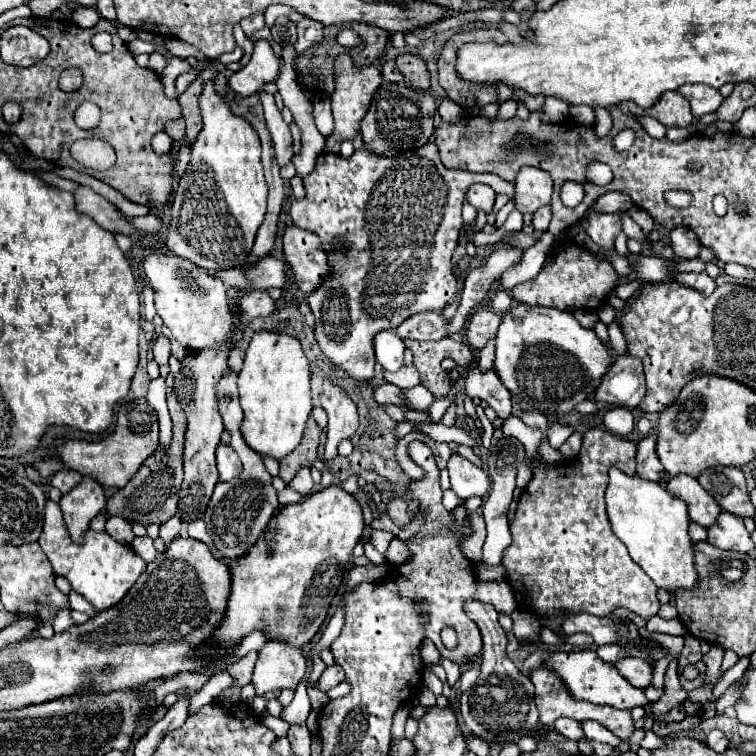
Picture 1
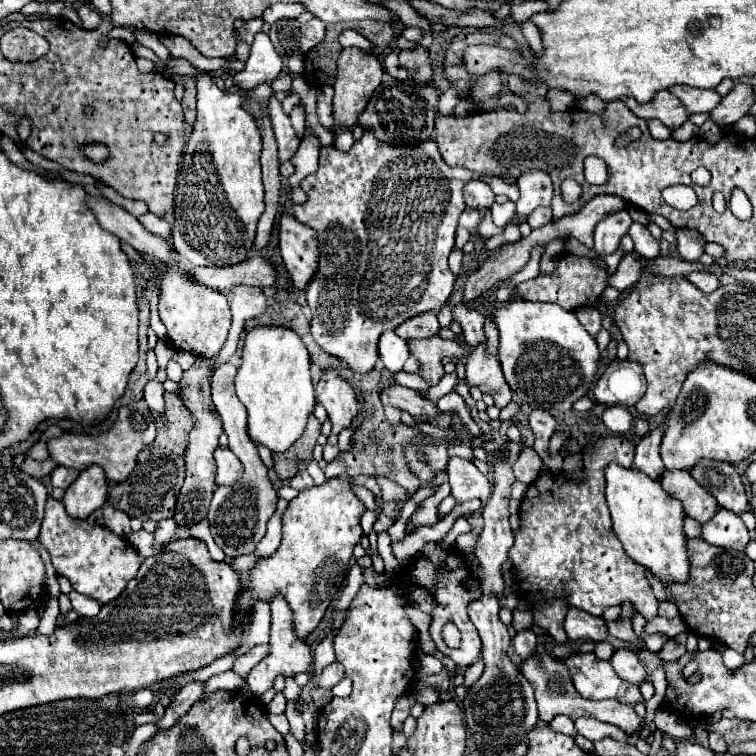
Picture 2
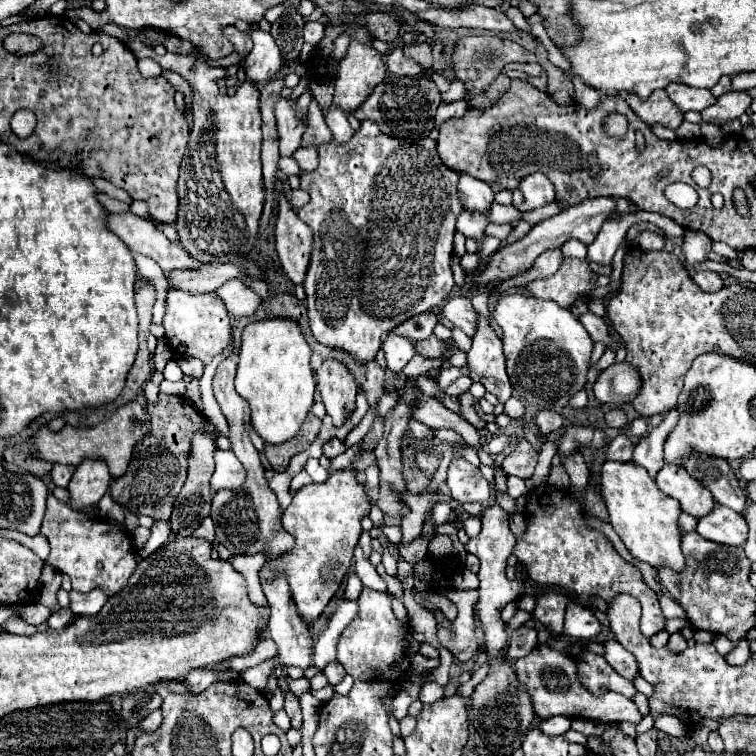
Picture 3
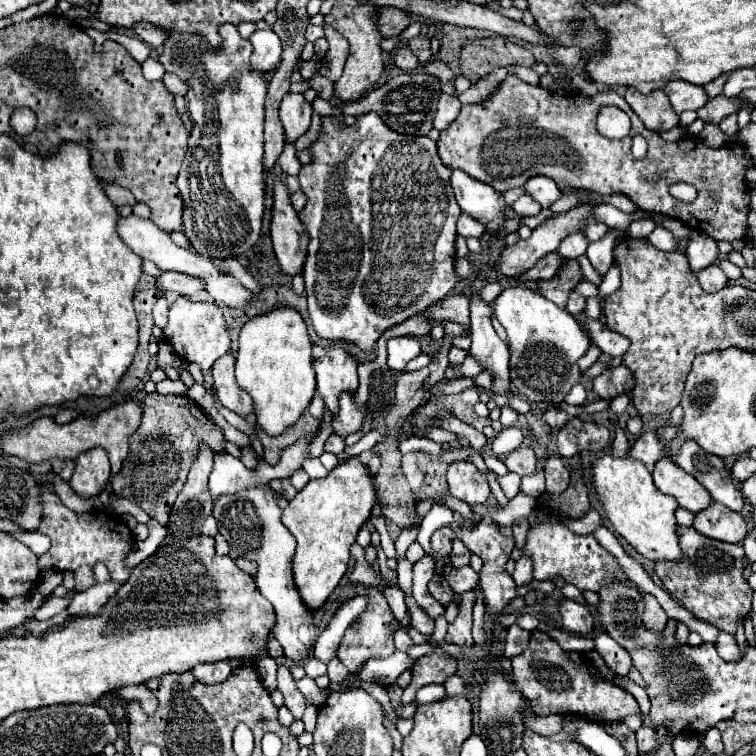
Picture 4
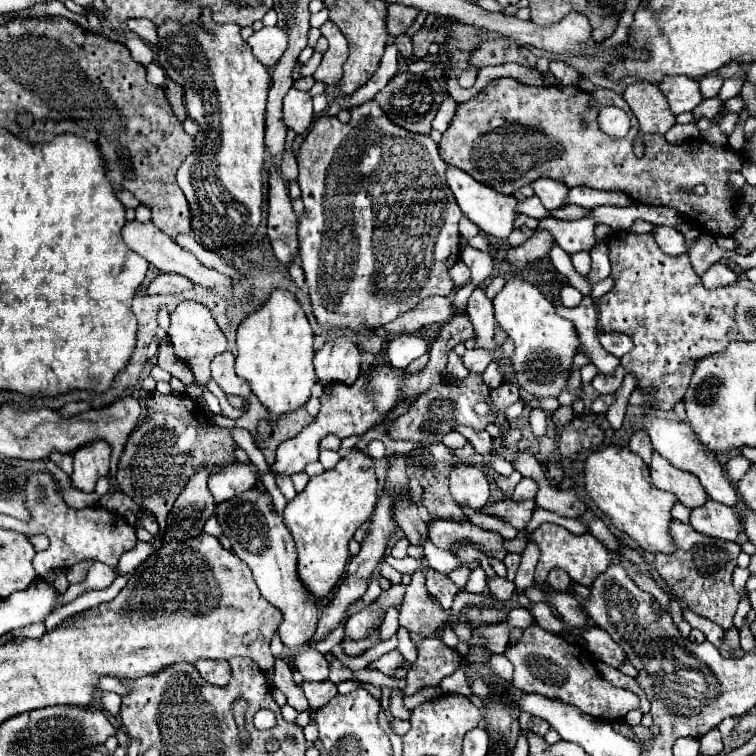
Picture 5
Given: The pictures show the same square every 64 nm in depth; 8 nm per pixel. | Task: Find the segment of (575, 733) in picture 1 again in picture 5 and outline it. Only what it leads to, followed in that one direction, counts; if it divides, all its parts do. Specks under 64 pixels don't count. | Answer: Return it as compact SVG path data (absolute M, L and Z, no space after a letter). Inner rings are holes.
M520 712L518 716L520 720L520 726L524 732L534 732L534 734L540 734L544 736L548 730L550 730L550 724L538 716L532 716L532 714L526 714L526 712Z

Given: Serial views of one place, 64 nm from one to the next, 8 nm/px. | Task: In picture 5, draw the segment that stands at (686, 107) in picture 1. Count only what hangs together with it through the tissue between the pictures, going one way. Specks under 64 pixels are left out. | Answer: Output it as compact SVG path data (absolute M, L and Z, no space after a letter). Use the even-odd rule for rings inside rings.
M634 82L626 88L624 100L640 122L640 132L664 134L676 124L676 116L670 112L666 96L660 94L656 84Z

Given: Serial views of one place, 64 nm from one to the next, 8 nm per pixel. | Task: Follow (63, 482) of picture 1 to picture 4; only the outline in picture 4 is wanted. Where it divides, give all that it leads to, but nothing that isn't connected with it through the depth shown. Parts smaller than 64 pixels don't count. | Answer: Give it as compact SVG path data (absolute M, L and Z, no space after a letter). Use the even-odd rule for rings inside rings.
M54 458L52 460L52 472L58 474L64 482L68 482L72 472L74 472L74 462L72 460L58 460L58 458Z

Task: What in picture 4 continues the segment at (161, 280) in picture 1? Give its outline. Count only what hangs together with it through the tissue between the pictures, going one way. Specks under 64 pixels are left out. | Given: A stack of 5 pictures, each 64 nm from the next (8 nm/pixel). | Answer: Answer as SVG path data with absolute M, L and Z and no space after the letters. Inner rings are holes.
M178 298L168 310L168 324L164 328L164 334L174 352L184 360L198 362L202 366L202 372L208 372L214 360L230 350L230 336L226 332L224 316L220 308L212 302L190 302Z

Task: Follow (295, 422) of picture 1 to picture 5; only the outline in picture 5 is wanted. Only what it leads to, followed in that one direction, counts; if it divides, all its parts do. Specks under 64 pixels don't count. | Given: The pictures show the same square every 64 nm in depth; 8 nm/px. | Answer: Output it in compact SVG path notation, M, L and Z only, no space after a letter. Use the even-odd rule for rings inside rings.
M274 290L270 300L238 326L236 374L250 384L252 394L268 410L268 420L272 426L278 422L278 418L302 408L310 400L312 386L316 384L312 342L314 334L306 314L294 294L286 290Z

